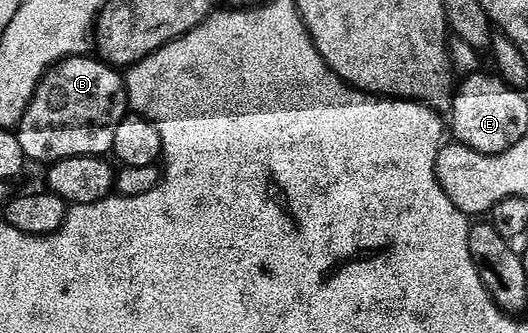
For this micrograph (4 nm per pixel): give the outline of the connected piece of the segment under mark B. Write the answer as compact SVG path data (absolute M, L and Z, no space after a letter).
M76 56L67 58L51 67L39 81L33 100L17 127L19 143L25 156L32 163L50 164L66 158L97 158L111 154L113 136L117 128L128 117L127 83L124 75L114 66L95 56Z

